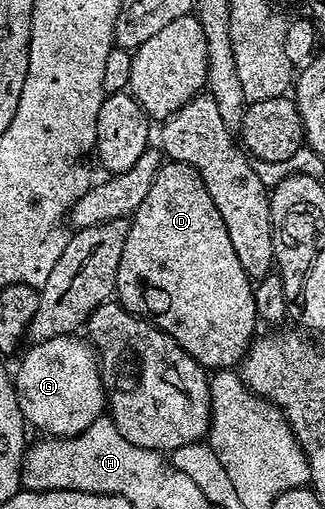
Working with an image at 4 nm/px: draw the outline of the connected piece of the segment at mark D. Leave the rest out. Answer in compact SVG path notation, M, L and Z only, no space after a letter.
M165 161L156 174L150 192L146 192L146 200L142 200L136 213L131 215L126 236L126 248L122 248L122 264L118 264L115 297L124 309L129 310L132 314L137 314L140 318L145 318L146 321L155 324L162 332L169 334L198 365L209 371L236 368L243 363L249 346L257 337L258 315L254 282L242 268L242 260L238 260L238 252L234 252L234 244L230 244L230 232L226 232L226 224L222 220L222 216L218 212L218 208L214 208L214 200L210 196L210 192L206 192L206 184L202 184L202 176L198 176L198 172L190 164Z

